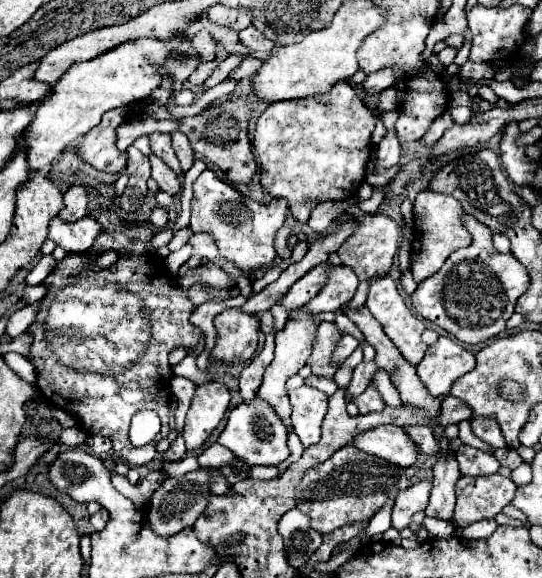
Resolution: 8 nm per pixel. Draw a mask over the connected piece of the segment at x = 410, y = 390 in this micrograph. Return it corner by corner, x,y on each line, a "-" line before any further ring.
343,305
341,311
361,329
361,333
363,333
365,339
367,339
367,343
371,343
371,345
375,347
375,351
377,351
375,361
379,363
381,369
385,369
385,371
391,375
391,381
393,381
393,385
397,387
403,405
409,405
409,407
423,407
423,411
427,411
427,409
429,409
429,411
435,411
435,407
439,407
441,401
439,401
439,399
431,399
431,395
427,395
427,391
423,391
423,383
419,383
419,377
417,377
417,373
415,373
415,365
411,365
409,361
403,359
403,355
399,353
399,349
397,349
397,347
393,345
393,341
385,335
383,327
379,327
379,321
375,321
375,317
367,311
367,307
355,309
355,307

